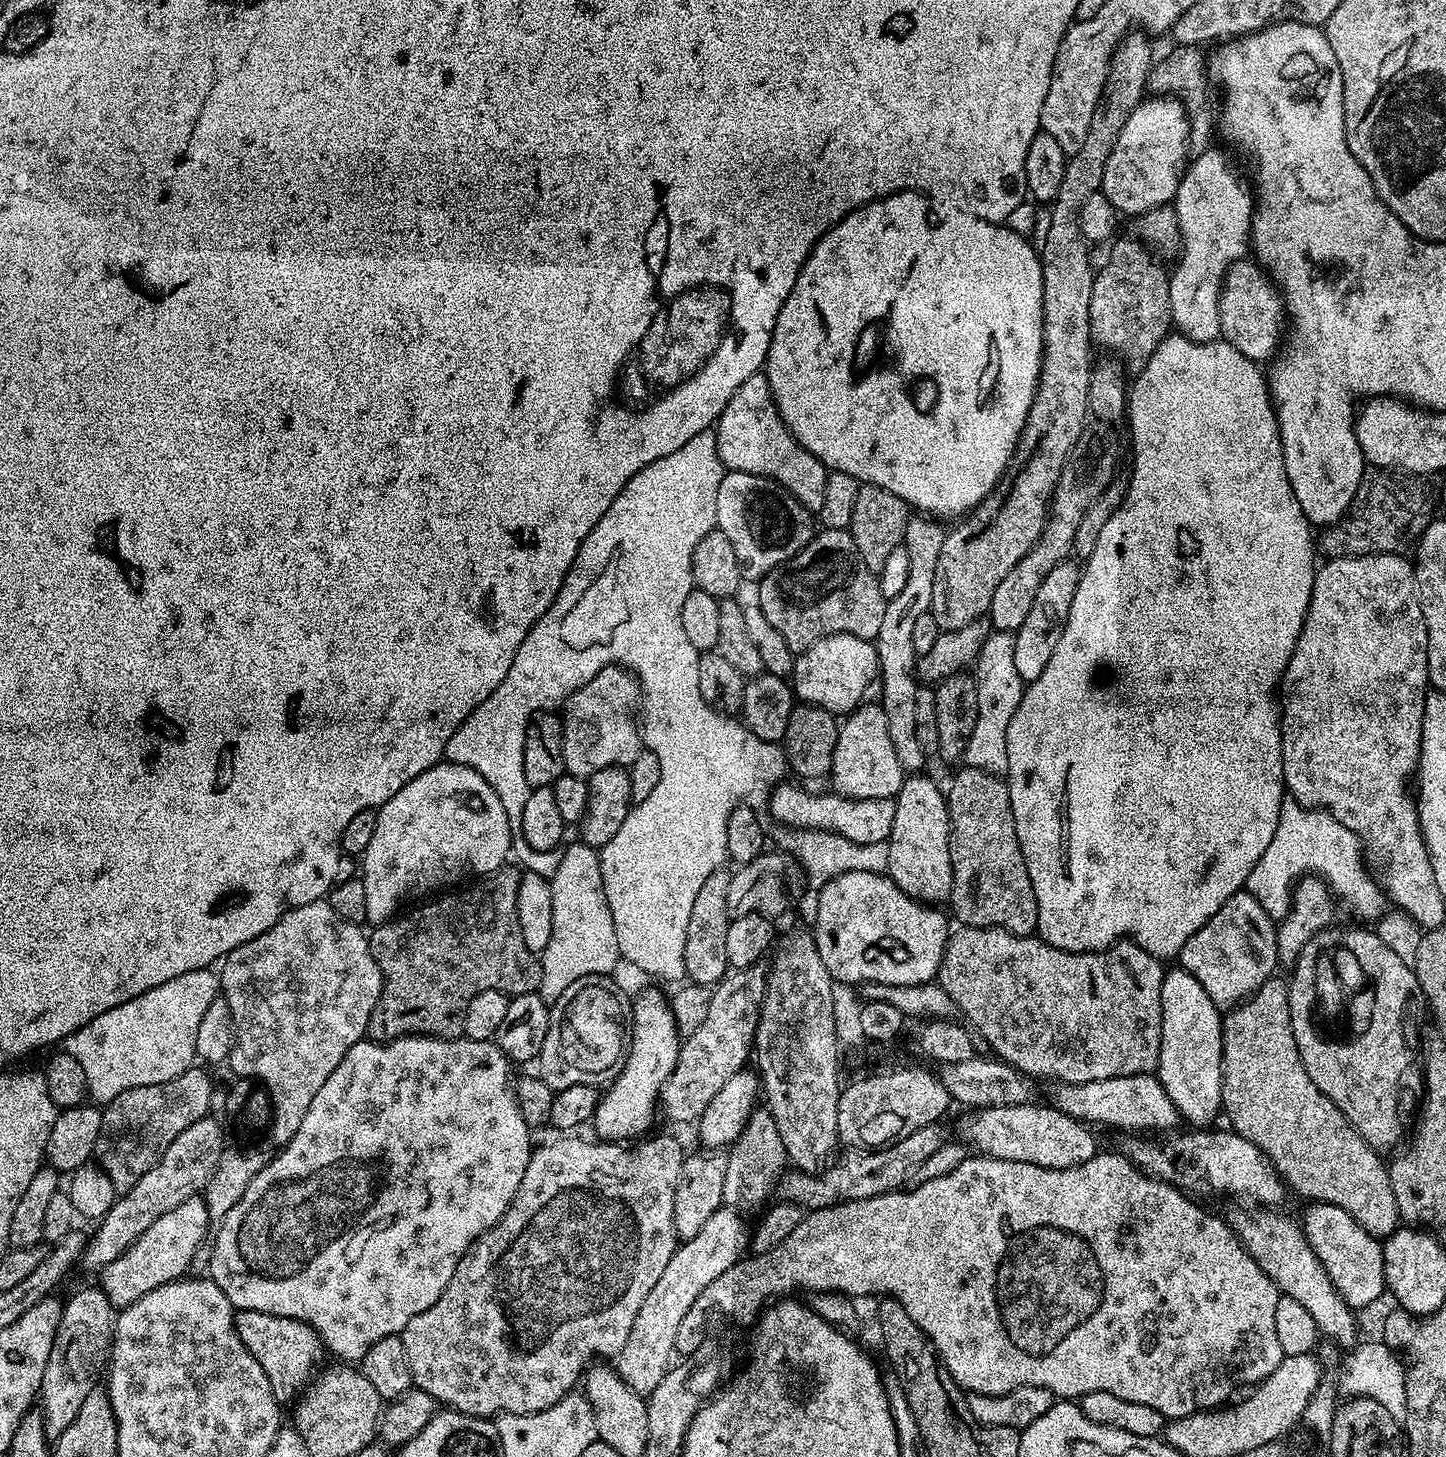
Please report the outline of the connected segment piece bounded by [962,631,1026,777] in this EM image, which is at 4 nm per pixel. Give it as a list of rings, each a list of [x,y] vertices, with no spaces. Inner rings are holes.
[[[993,631],[974,661],[974,675],[978,681],[978,718],[962,757],[965,765],[999,777],[1003,777],[1008,771],[1006,726],[1010,726],[1010,718],[1014,718],[1018,702],[1024,700],[1026,687],[1026,681],[1018,674],[1018,666],[1014,666],[1015,641],[1015,635],[1011,631]]]

